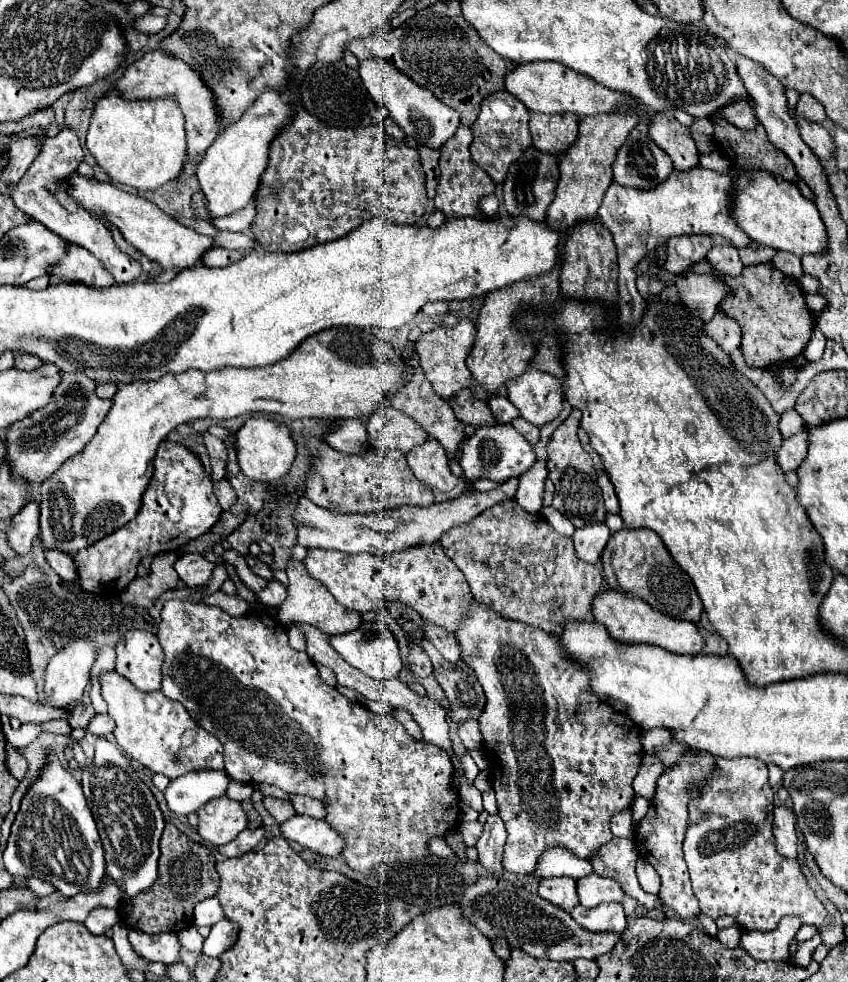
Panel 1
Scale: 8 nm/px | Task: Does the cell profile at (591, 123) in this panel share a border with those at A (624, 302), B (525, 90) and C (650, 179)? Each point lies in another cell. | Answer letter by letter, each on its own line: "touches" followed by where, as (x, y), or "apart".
A: touches (602, 199)
B: touches (608, 111)
C: touches (617, 151)

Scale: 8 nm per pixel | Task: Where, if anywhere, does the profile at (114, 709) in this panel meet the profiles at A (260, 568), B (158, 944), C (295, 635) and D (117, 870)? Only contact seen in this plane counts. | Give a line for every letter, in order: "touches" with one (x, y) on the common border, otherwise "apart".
A: apart
B: apart
C: apart
D: touches (122, 751)

